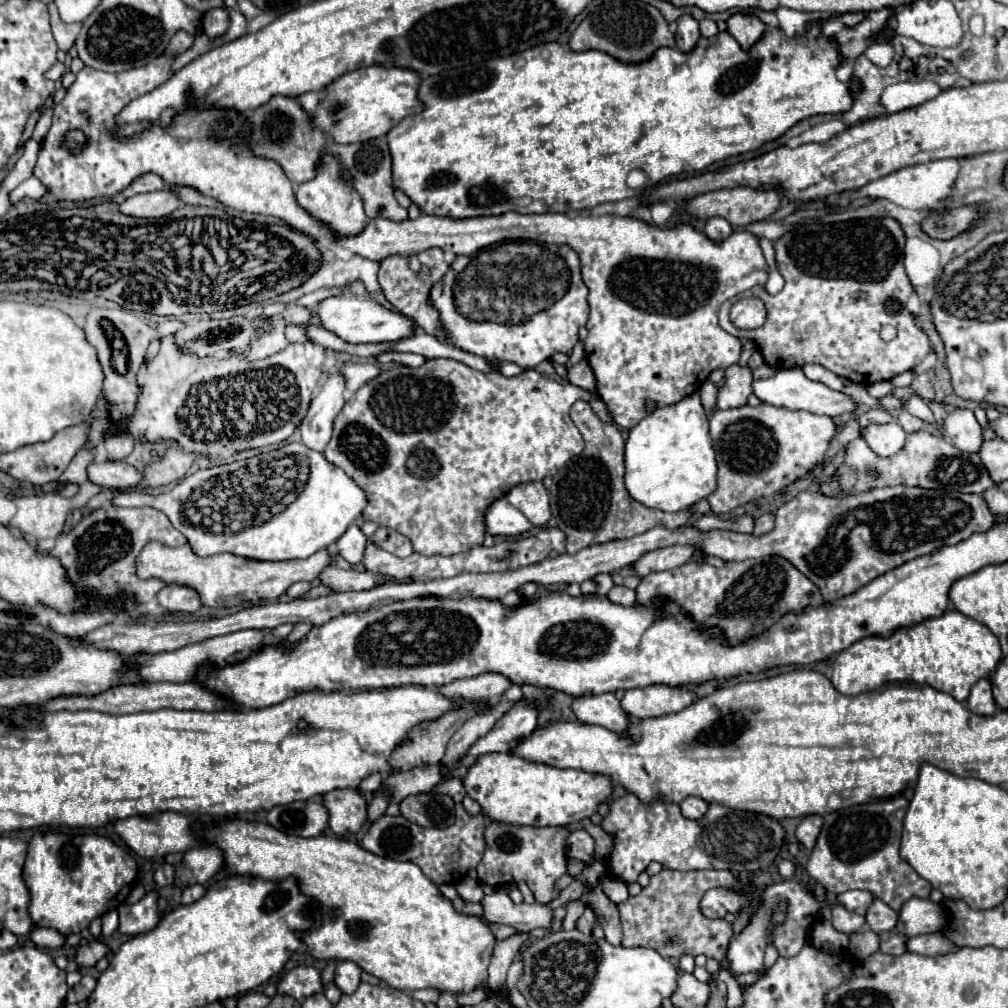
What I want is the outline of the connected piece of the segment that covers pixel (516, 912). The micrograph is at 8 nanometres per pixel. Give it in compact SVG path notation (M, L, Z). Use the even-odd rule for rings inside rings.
M493 892L483 898L485 918L495 924L515 926L519 932L531 932L535 928L549 928L553 924L553 908L547 904L515 904L507 892Z

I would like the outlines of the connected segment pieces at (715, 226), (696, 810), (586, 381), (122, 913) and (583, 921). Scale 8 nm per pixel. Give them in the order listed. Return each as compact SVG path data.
M715 216L715 218L709 218L705 222L705 236L709 240L715 240L717 244L721 244L721 240L729 238L731 234L733 234L733 228L731 228L731 224L725 218Z
M697 796L685 798L679 806L681 806L681 812L683 812L685 818L695 818L695 820L699 820L707 812L707 808L709 808L709 804L705 800L697 798Z
M585 360L577 362L569 370L569 382L583 388L583 390L589 390L589 392L595 390L595 376L593 376L593 372L591 372L591 368L589 368L589 364Z
M147 892L137 904L121 906L119 908L119 930L129 936L137 936L149 932L159 922L159 908L157 908L157 892Z
M585 908L585 914L579 918L577 922L577 928L583 932L583 934L591 934L591 928L597 924L597 918L595 918L595 912L591 908Z

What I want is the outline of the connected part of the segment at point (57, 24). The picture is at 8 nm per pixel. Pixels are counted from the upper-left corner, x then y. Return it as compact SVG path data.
M49 2L47 6L49 6L49 14L51 14L51 28L53 28L55 42L57 42L59 50L67 52L75 44L75 38L81 30L81 24L65 24L57 14L57 6L53 2Z

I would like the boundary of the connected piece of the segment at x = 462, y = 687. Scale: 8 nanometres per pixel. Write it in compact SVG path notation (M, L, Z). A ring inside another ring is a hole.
M481 674L475 678L461 678L451 684L441 686L441 694L449 698L467 698L469 702L493 700L497 702L503 692L511 686L511 680L503 678L501 674Z

